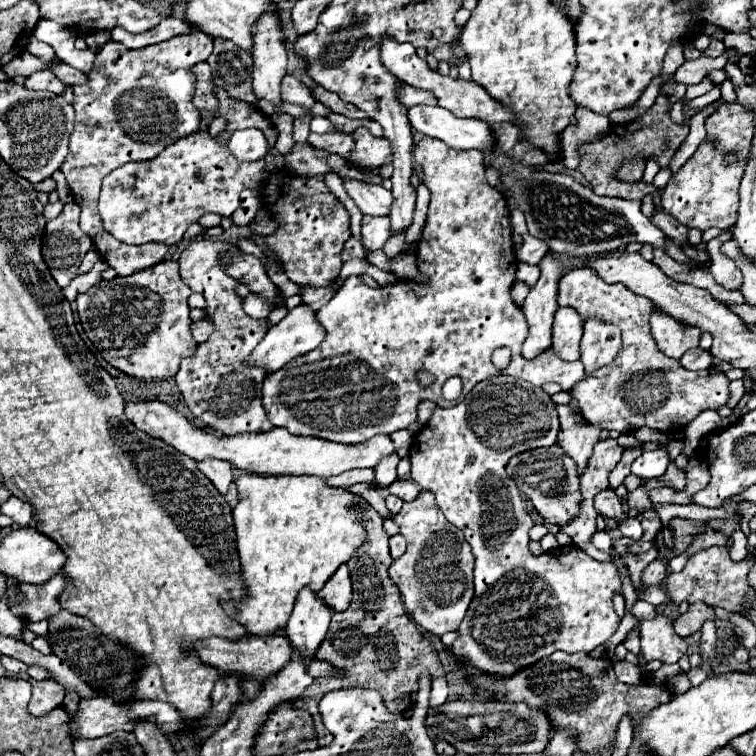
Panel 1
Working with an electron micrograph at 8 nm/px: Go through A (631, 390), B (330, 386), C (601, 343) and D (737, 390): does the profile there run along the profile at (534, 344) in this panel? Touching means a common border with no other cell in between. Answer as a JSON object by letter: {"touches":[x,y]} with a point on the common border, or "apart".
{"A":{"touches":[557,287]},"B":{"touches":[525,339]},"C":"apart","D":"apart"}

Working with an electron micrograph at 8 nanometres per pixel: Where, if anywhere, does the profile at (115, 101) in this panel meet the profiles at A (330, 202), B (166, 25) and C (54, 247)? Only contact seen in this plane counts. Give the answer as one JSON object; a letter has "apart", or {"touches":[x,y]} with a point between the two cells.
{"A":{"touches":[139,161]},"B":{"touches":[150,44]},"C":{"touches":[79,225]}}

